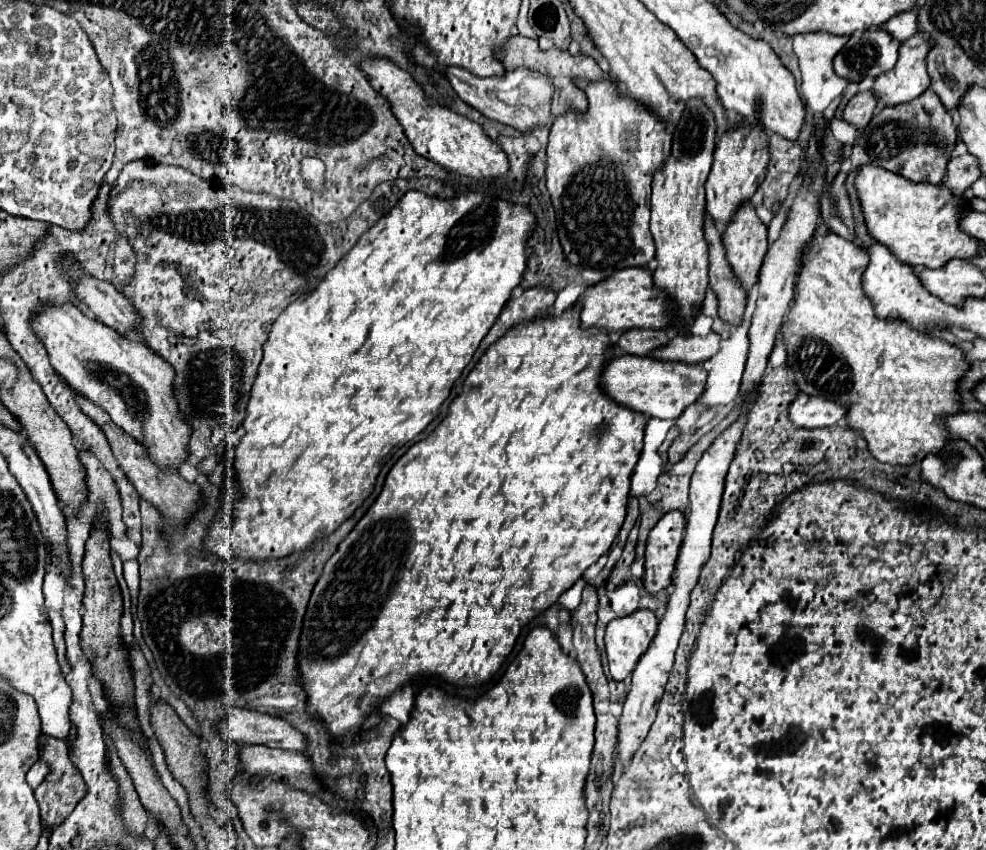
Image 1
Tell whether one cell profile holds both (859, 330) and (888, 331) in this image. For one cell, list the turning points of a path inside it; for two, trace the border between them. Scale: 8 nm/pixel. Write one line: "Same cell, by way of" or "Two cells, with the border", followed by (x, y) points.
Same cell, by way of (873, 330)

